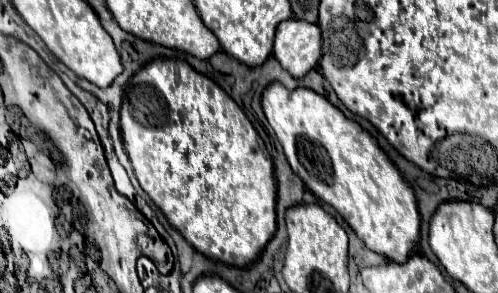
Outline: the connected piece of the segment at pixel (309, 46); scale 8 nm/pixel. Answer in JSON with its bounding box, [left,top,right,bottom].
[273,20,321,80]

